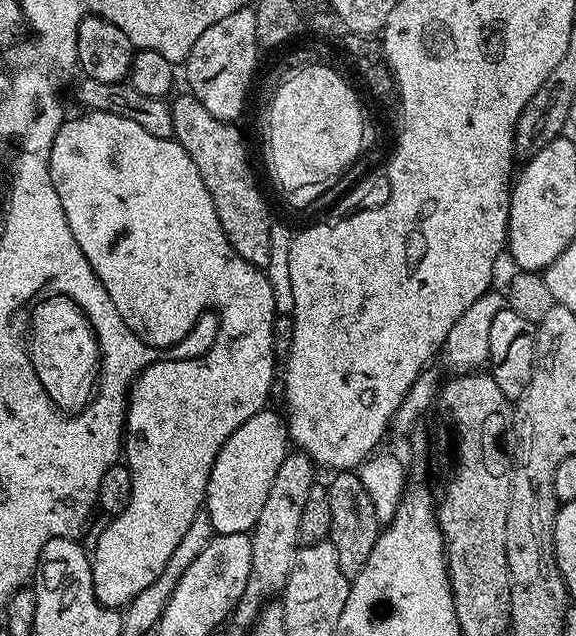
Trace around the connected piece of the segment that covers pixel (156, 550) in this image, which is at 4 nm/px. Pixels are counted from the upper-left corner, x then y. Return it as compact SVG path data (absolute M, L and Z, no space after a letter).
M85 111L82 117L70 116L55 135L55 143L51 143L51 159L49 170L51 171L51 183L59 195L59 203L63 203L63 215L67 215L67 227L71 227L71 235L75 235L75 243L79 243L79 251L87 255L87 263L95 271L95 275L103 283L107 295L111 295L111 303L115 303L115 311L127 323L127 327L139 338L144 345L152 345L154 350L161 351L168 347L175 347L193 329L194 323L199 320L201 314L206 311L215 311L219 319L219 335L211 347L201 357L193 357L193 369L189 365L161 365L156 366L158 377L157 385L141 385L137 383L129 390L129 399L125 411L125 436L123 438L123 461L129 466L131 475L131 503L117 517L112 518L109 526L102 531L91 545L91 575L93 576L93 590L95 599L107 609L120 610L132 603L141 591L154 584L163 569L167 567L167 561L174 555L175 549L183 541L183 535L190 530L195 515L203 509L205 496L207 495L207 479L211 479L211 467L215 467L215 455L227 443L227 439L251 415L266 408L271 387L271 375L273 374L273 320L278 317L275 307L275 295L271 283L266 274L260 268L247 259L243 259L231 247L227 235L223 235L223 227L219 223L219 215L215 215L215 203L203 183L203 175L199 175L199 167L191 163L191 155L183 151L183 147L176 139L168 137L156 137L151 135L143 127L139 127L137 121L123 119L119 115L110 113L94 113Z

